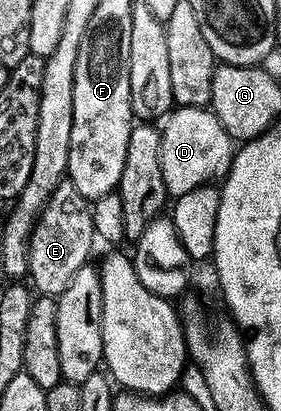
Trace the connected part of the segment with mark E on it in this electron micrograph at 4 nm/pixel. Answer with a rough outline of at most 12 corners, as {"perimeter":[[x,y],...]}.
{"perimeter":[[53,190],[27,248],[36,293],[58,297],[97,236],[89,201]]}

